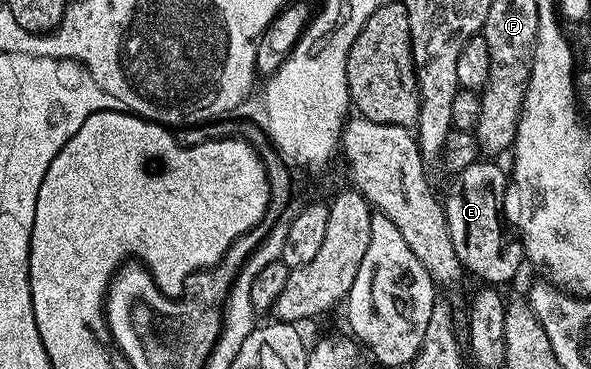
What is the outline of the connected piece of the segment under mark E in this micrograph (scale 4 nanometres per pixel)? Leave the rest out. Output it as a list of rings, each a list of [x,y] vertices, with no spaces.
[[[479,161],[477,163],[473,163],[472,165],[468,165],[462,171],[457,172],[456,178],[458,179],[455,181],[454,184],[450,187],[450,192],[447,195],[444,195],[444,206],[446,208],[446,220],[448,221],[448,233],[452,233],[452,245],[456,248],[456,257],[459,261],[462,262],[463,268],[467,272],[470,271],[472,274],[475,275],[476,278],[482,279],[478,280],[481,281],[483,284],[486,285],[503,285],[502,283],[506,283],[509,279],[514,279],[518,275],[518,270],[521,269],[522,263],[524,264],[524,252],[522,249],[521,242],[514,241],[514,243],[510,243],[510,239],[506,236],[506,231],[502,228],[502,198],[506,195],[506,187],[508,191],[508,175],[501,171],[500,168],[497,167],[497,162],[494,161]]]

